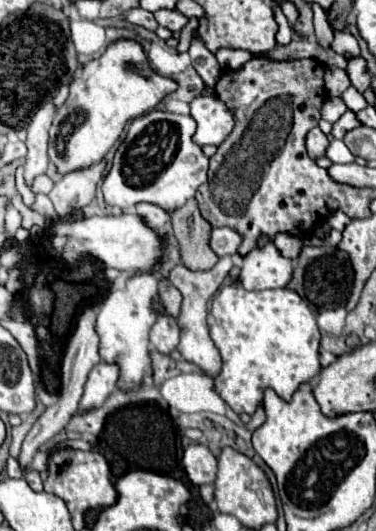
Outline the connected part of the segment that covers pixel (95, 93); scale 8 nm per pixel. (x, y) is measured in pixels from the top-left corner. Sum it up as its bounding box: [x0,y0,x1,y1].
[48,39,178,173]

